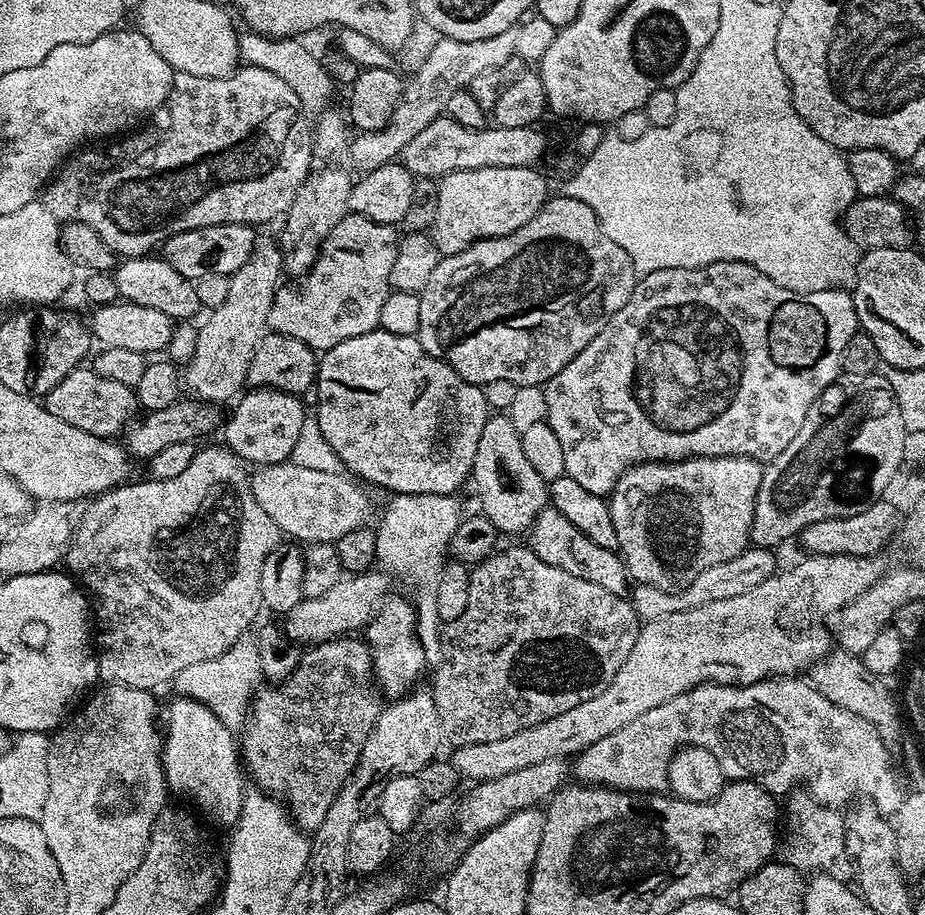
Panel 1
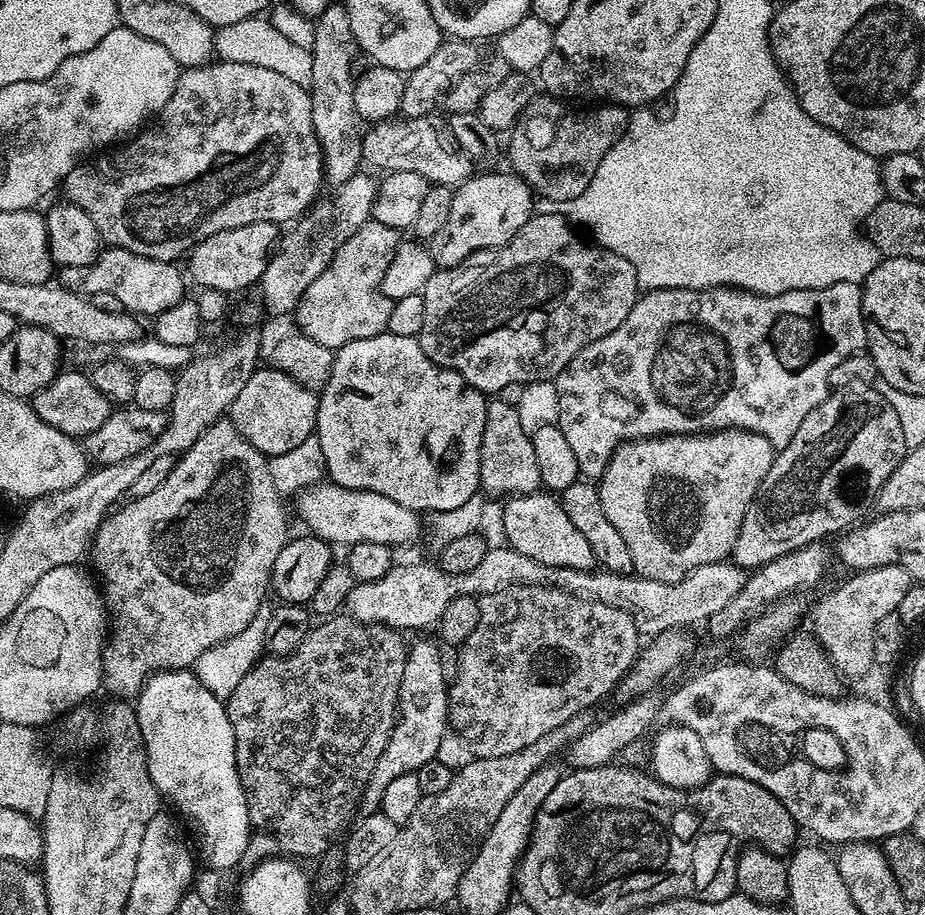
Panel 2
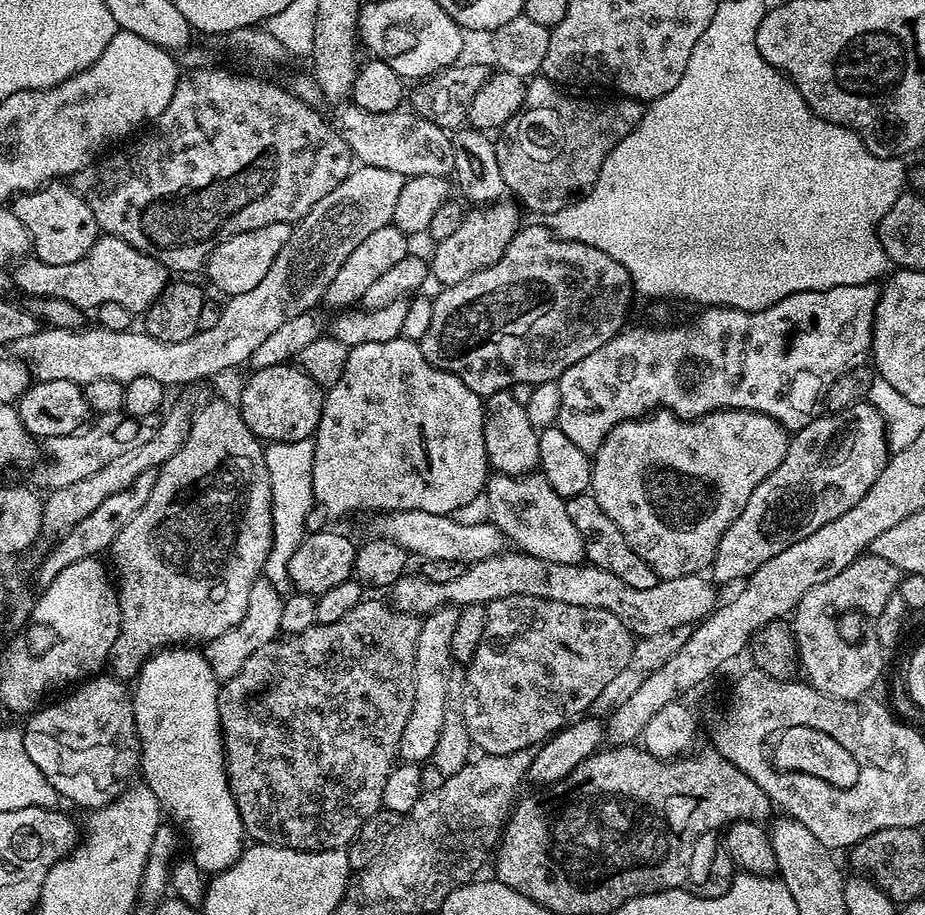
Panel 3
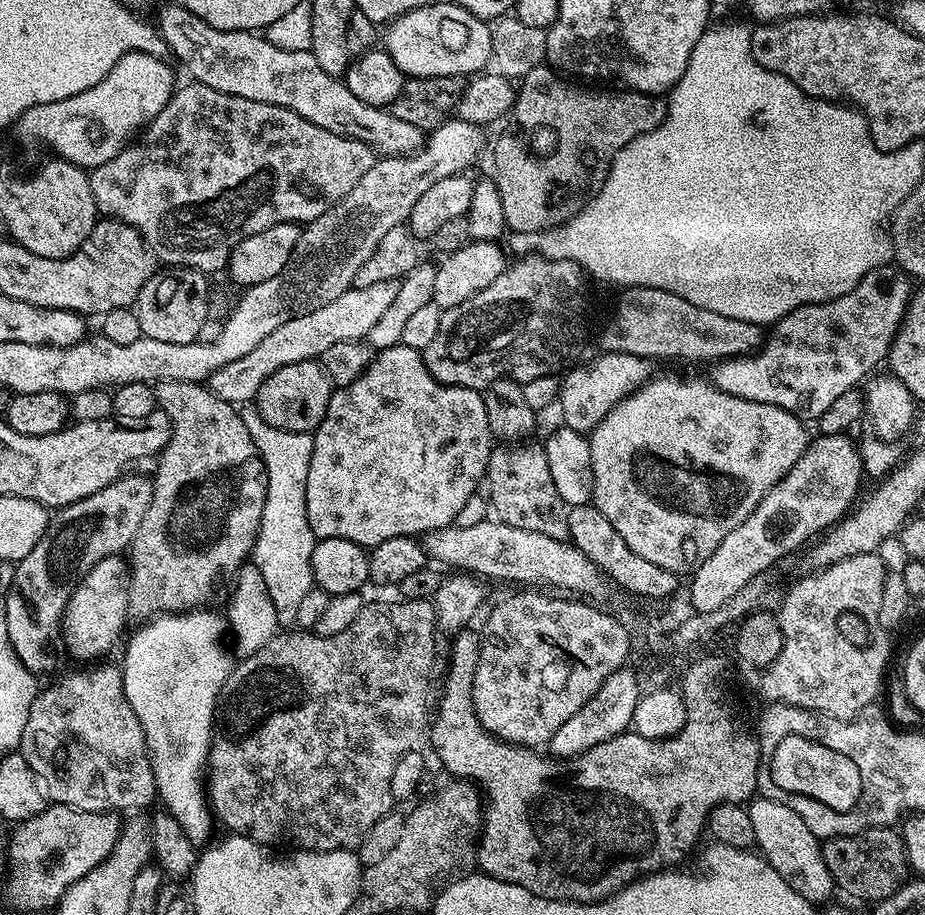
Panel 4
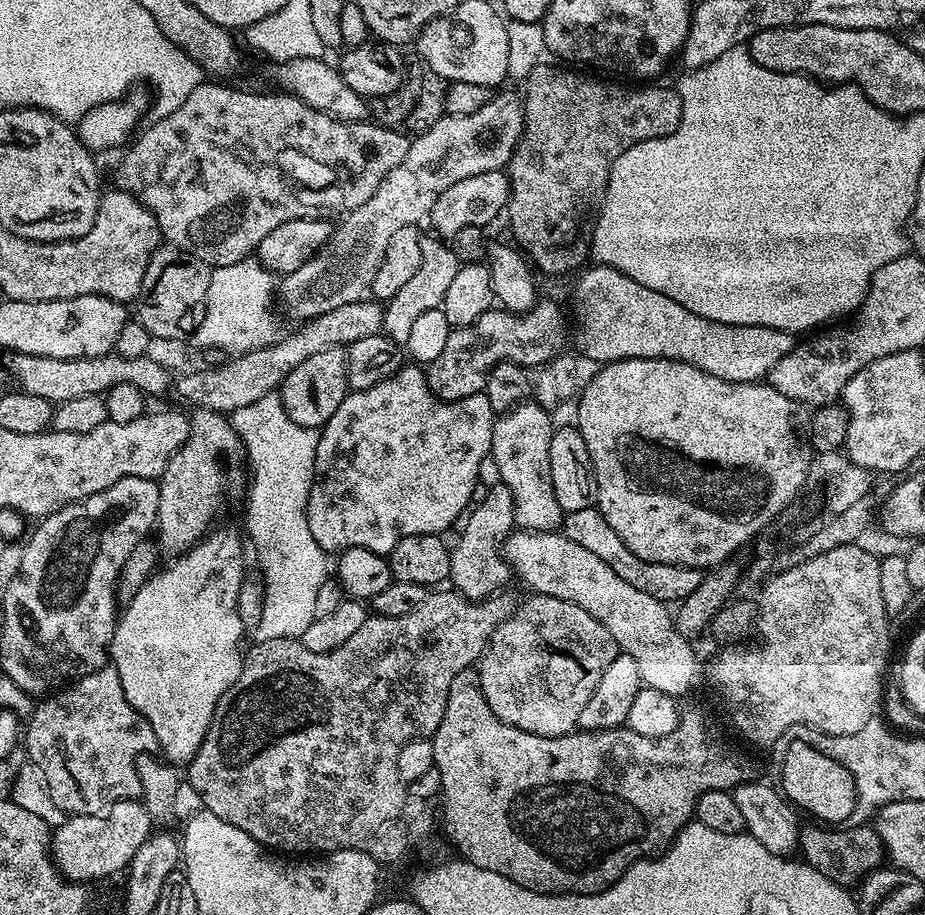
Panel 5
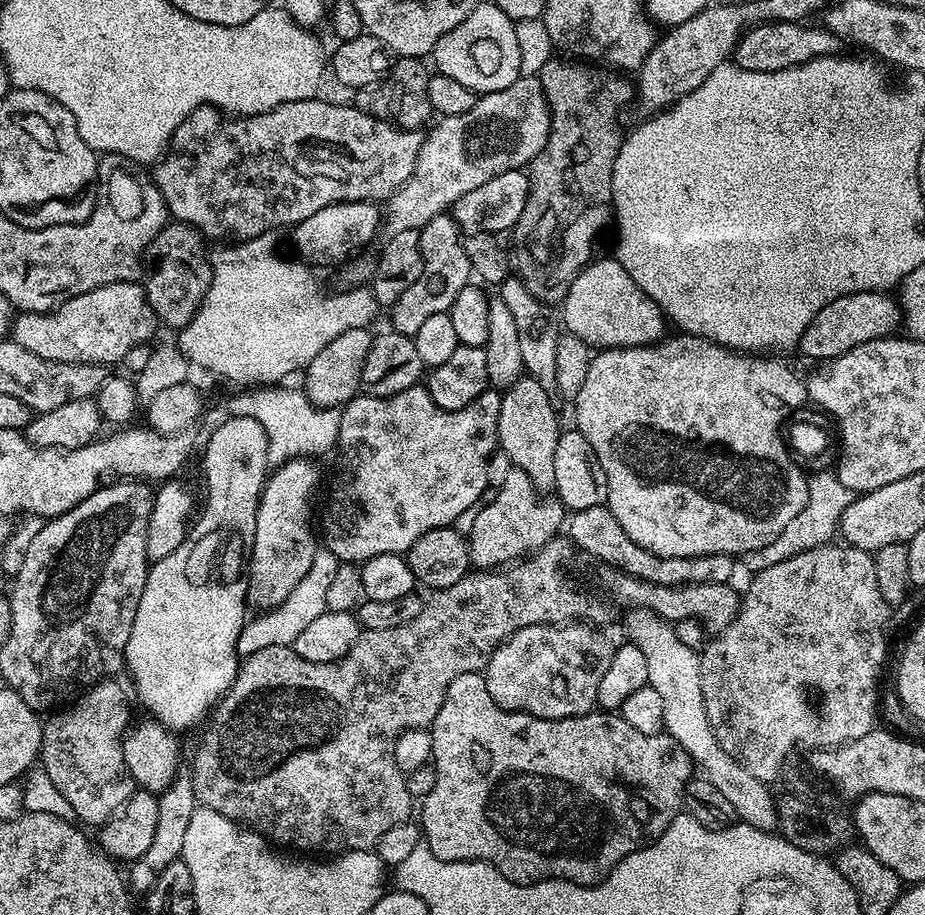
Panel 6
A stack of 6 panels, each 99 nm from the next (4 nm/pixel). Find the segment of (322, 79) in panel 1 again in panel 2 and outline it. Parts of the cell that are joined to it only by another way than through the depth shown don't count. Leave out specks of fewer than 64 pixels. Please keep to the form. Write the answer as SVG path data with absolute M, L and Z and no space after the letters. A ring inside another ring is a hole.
M262 16L243 19L242 22L219 28L213 35L213 51L221 61L242 62L244 65L266 66L278 74L285 75L290 82L296 82L309 89L313 80L313 60L311 51L296 46L274 29L271 21Z

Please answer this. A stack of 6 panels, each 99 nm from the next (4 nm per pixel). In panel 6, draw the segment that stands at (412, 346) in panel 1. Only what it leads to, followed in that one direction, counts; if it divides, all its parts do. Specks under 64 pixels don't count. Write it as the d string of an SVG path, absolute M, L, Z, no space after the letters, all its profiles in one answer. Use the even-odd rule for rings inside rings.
M417 386L410 390L402 390L393 396L365 396L357 394L343 405L340 414L340 425L338 426L338 438L334 449L335 455L340 455L336 460L336 477L332 480L332 489L328 492L328 505L324 508L324 517L320 524L324 527L324 536L322 532L322 544L327 551L336 555L340 562L363 562L374 558L378 554L404 554L422 534L426 534L435 528L446 528L452 526L458 514L474 508L478 496L482 490L490 483L488 477L488 459L498 448L496 435L498 434L498 410L500 409L501 393L493 387L488 387L470 406L462 406L462 410L442 410L430 398L427 387Z

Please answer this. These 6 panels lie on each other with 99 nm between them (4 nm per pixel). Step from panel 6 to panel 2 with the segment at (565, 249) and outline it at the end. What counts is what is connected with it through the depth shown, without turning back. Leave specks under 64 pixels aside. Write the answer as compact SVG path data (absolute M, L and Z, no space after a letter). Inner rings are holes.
M552 98L544 99L548 100L542 101L540 108L533 107L516 123L516 127L511 129L510 135L507 137L507 139L509 138L508 160L512 163L510 168L515 175L528 184L537 197L545 196L548 200L571 202L576 200L578 194L586 188L598 162L602 162L604 155L628 131L630 112L627 107L607 102L601 103L599 106L588 106L585 112L575 112L572 109L575 107L569 106L567 103L557 102Z

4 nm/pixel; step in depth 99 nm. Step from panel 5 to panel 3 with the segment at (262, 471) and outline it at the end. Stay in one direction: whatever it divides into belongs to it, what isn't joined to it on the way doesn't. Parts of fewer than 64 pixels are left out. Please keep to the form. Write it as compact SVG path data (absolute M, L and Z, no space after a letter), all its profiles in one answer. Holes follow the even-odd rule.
M315 439L268 444L264 450L266 470L270 470L270 490L272 491L272 549L264 563L263 579L268 580L284 594L292 588L288 576L290 558L294 558L296 544L292 540L292 516L304 516L314 508L312 498L312 471L314 470Z

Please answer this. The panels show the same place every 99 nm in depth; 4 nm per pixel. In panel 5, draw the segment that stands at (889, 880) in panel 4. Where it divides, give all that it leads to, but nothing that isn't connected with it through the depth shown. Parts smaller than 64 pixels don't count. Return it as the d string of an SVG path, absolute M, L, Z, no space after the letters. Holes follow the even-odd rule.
M805 823L800 830L798 852L809 866L818 870L818 874L826 874L826 878L845 886L859 885L869 872L876 871L886 860L882 838L876 833L875 827L868 824L845 828Z

